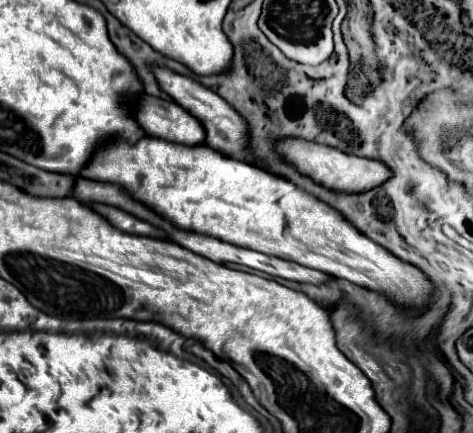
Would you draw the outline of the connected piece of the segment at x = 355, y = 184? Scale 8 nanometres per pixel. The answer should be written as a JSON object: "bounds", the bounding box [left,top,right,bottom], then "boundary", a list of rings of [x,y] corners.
{"bounds":[279,139,391,193],"boundary":[[[283,139],[283,143],[279,143],[279,151],[301,173],[305,173],[307,177],[319,181],[321,185],[337,189],[337,191],[347,191],[347,193],[369,191],[369,189],[377,187],[379,183],[383,183],[391,177],[391,171],[379,161],[353,157],[353,155],[341,153],[339,149],[331,149],[327,145],[317,145],[317,143],[307,143],[303,139]]]}

